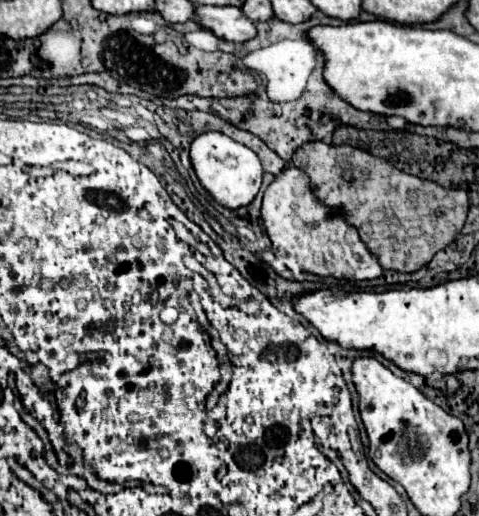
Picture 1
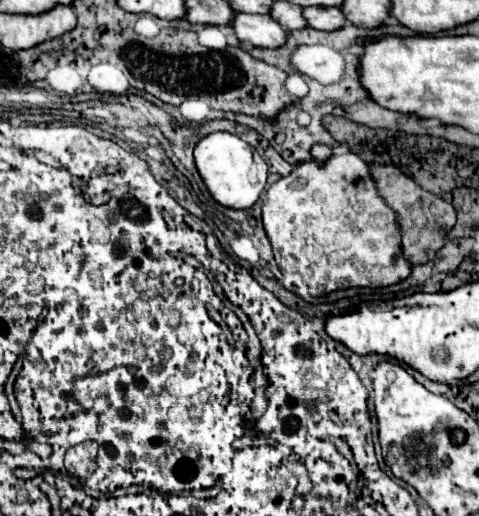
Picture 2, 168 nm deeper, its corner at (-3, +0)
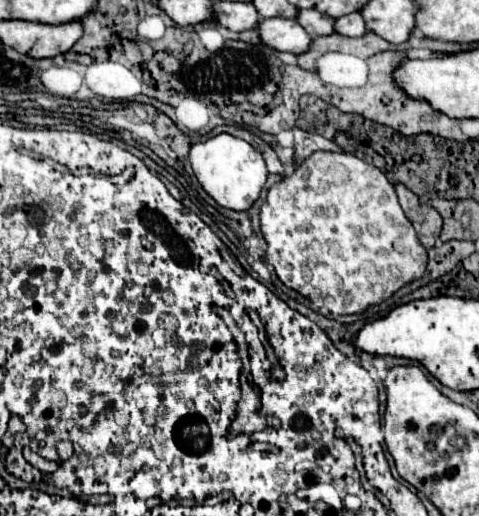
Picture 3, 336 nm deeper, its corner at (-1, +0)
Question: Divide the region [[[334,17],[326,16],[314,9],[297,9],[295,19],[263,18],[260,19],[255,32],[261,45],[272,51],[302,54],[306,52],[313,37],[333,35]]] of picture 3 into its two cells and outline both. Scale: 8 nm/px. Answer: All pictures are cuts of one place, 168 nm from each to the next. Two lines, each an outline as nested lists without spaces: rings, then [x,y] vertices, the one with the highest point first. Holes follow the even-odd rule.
[[[297,9],[295,20],[305,28],[310,37],[333,35],[334,17],[314,9]]]
[[[263,18],[255,27],[261,45],[272,51],[302,54],[306,52],[313,37],[305,32],[305,28],[291,18]]]

